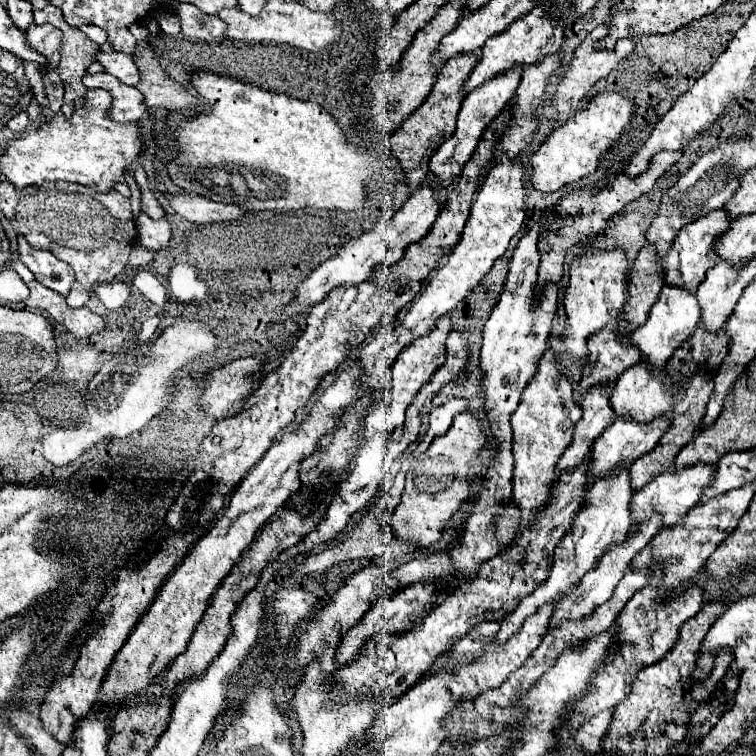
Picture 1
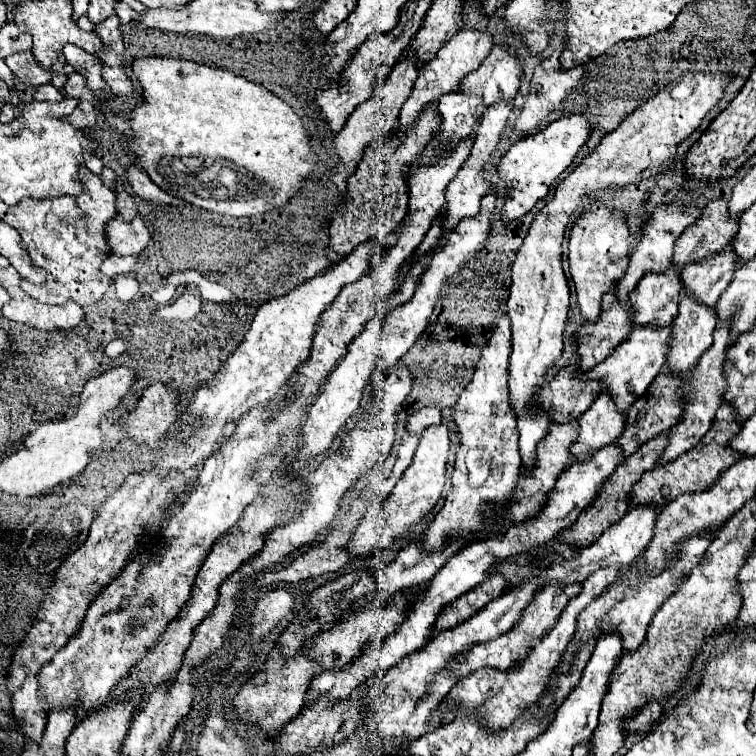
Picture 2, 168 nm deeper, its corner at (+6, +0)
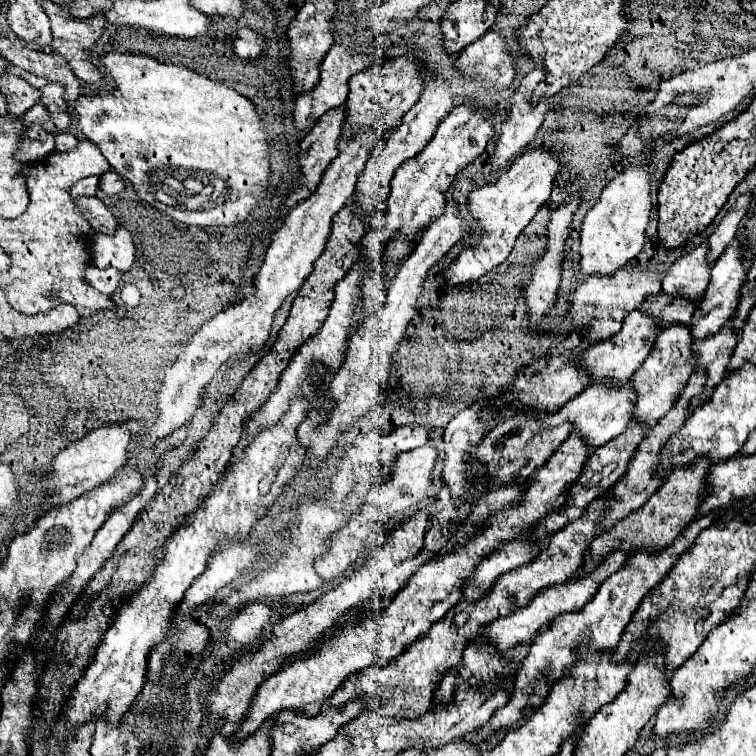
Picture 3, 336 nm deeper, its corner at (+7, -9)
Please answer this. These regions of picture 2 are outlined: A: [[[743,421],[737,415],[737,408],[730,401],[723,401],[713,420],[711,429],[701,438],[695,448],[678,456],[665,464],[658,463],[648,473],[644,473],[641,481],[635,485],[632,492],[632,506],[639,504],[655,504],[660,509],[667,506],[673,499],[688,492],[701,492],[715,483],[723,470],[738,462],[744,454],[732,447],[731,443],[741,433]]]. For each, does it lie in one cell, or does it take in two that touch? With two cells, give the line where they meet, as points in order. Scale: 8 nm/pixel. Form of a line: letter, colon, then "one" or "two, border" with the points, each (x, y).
A: one

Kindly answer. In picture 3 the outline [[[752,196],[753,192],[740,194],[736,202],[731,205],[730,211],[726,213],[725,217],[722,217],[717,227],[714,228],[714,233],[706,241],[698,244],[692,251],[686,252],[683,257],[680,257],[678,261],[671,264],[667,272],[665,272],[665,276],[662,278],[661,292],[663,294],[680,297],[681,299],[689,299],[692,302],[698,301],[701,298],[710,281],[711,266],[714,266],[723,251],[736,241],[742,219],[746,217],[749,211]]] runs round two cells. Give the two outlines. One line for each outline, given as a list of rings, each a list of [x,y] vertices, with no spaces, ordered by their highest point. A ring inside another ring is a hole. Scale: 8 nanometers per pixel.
[[[753,192],[740,194],[736,202],[731,205],[725,217],[714,228],[714,233],[706,239],[708,250],[706,261],[708,265],[714,266],[716,260],[720,258],[723,251],[736,241],[737,234],[741,227],[741,222],[749,211],[749,205],[753,196]]]
[[[704,241],[673,262],[662,278],[661,292],[692,302],[701,298],[710,281],[711,265],[706,261],[708,245]]]

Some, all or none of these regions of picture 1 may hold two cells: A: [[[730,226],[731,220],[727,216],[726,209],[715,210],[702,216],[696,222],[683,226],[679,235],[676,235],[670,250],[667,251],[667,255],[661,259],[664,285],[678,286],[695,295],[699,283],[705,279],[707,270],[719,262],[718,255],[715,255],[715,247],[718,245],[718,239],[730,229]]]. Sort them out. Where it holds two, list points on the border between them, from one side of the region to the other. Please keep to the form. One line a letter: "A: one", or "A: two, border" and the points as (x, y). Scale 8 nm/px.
A: one

